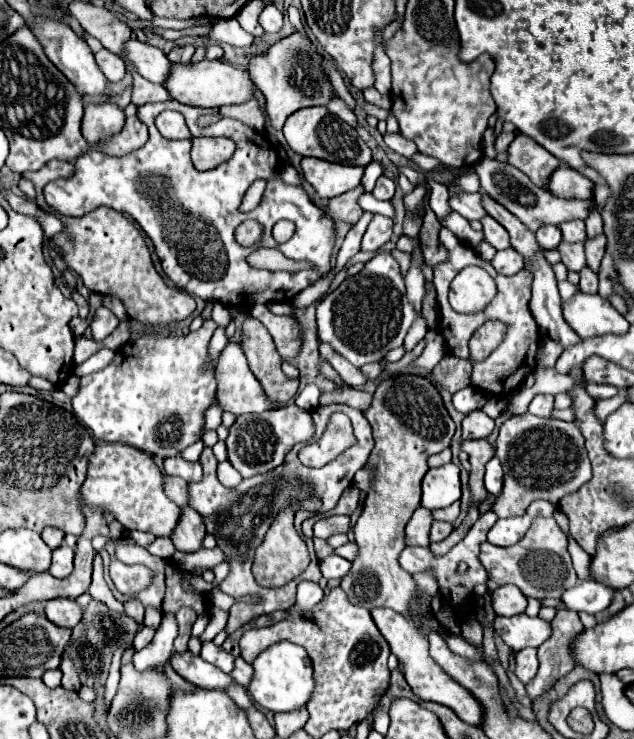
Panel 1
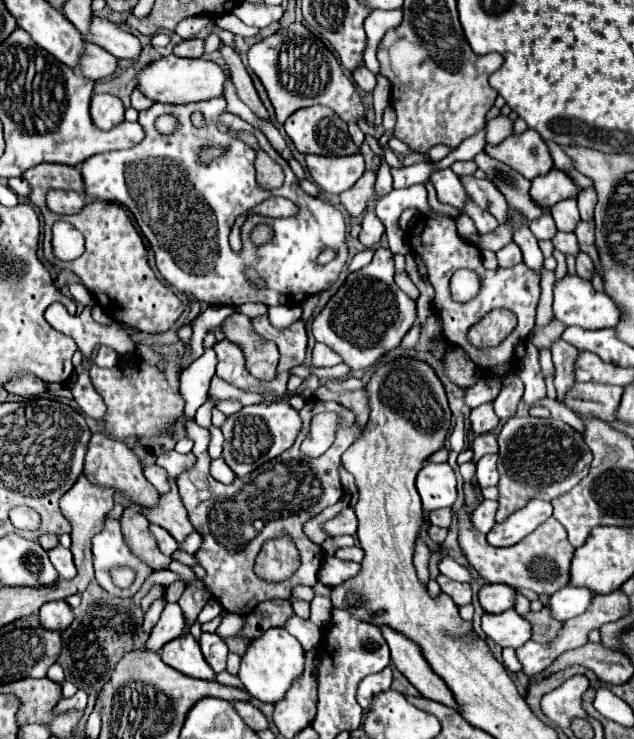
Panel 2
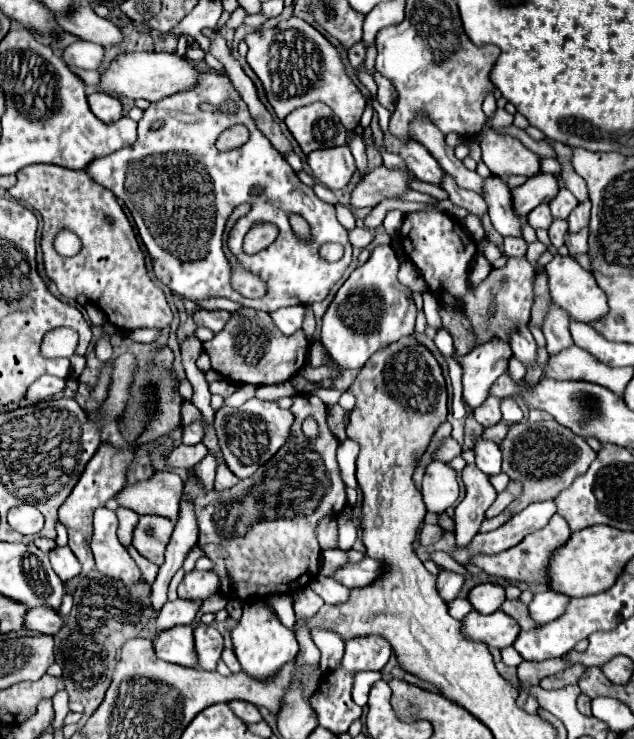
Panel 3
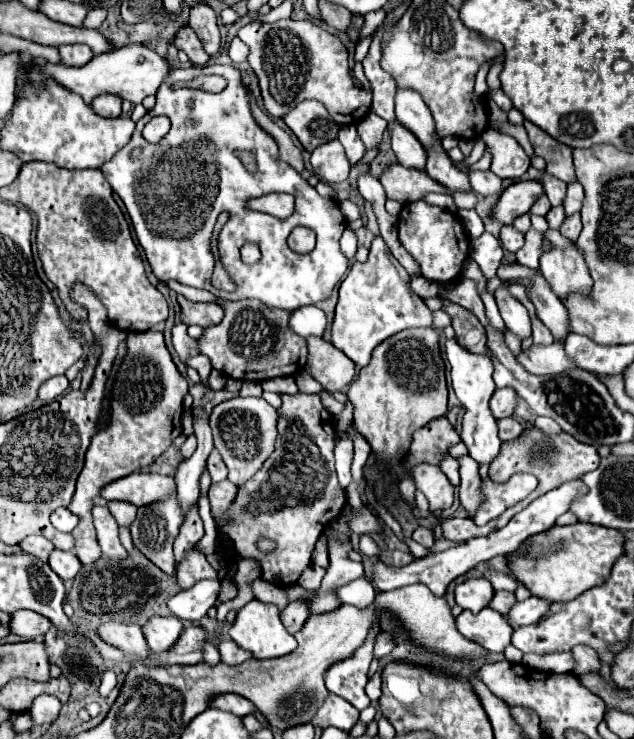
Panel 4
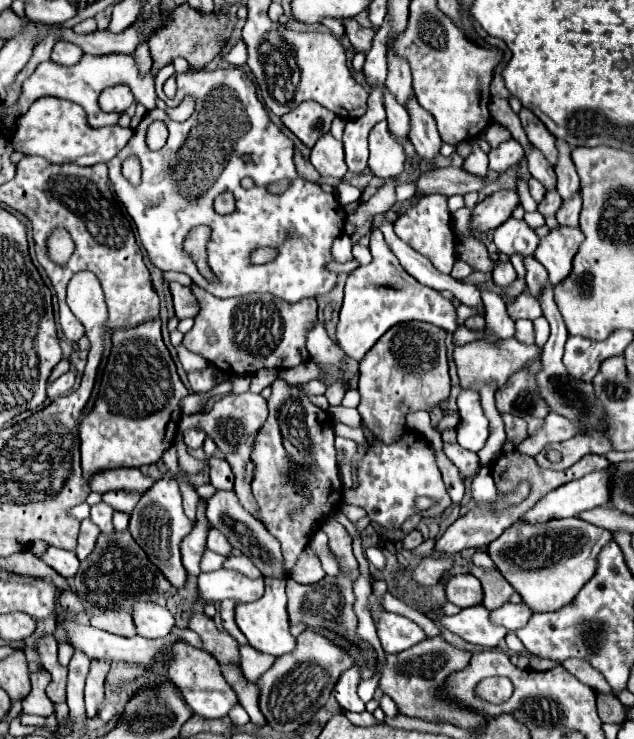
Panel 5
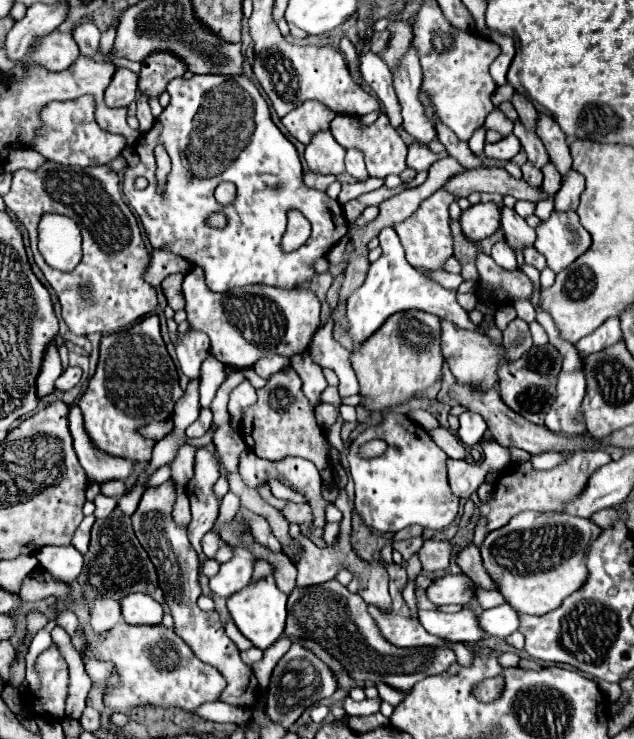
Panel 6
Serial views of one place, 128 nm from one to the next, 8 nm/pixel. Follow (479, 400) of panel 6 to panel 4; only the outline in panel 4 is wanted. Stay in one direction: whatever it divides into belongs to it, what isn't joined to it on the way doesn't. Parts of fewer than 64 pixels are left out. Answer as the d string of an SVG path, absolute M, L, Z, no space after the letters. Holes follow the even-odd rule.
M502 418L498 420L498 436L502 442L508 442L508 440L514 440L516 436L522 434L522 424L516 420L516 418Z

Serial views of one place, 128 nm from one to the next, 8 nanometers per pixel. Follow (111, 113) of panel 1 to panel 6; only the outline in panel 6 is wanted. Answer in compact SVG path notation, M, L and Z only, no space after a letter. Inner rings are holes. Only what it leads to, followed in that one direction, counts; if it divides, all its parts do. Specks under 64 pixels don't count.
M118 68L118 72L114 74L110 86L106 88L104 102L110 108L128 106L136 98L136 88L138 88L136 84L138 84L138 76L134 72L130 72L126 68Z

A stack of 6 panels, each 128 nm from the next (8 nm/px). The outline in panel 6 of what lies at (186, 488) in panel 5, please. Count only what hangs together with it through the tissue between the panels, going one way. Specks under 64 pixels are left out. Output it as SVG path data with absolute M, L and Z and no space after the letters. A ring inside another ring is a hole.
M182 446L176 454L176 458L172 462L168 462L170 466L170 472L172 472L172 480L176 484L180 484L182 488L188 486L188 480L192 480L192 472L194 472L194 452L196 448L194 446Z

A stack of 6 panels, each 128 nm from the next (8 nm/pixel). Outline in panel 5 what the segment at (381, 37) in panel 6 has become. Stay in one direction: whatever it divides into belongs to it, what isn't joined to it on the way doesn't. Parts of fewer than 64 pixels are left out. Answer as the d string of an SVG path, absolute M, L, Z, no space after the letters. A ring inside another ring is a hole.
M354 18L342 20L342 24L344 24L344 30L346 30L346 38L356 48L356 52L368 52L370 46L372 46L374 30L372 28L362 28Z

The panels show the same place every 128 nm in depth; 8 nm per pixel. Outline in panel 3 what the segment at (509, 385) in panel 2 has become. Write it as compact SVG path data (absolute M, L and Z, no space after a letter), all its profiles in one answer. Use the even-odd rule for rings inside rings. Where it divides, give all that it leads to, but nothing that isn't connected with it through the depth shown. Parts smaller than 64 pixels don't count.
M512 356L512 358L509 360L508 370L512 379L517 383L520 383L526 375L526 369L524 368L523 364L514 356ZM514 396L512 398L504 398L502 400L502 420L506 424L514 424L514 422L520 422L522 420L522 410L520 410Z

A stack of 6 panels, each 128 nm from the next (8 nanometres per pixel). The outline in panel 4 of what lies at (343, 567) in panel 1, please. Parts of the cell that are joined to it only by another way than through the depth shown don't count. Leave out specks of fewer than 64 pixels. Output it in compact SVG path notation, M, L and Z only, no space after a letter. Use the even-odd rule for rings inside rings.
M572 480L568 484L562 484L560 488L556 490L550 490L546 492L544 496L536 498L528 508L524 508L522 512L518 512L504 528L500 530L494 530L490 532L488 536L480 536L480 538L472 538L468 542L462 542L462 544L456 544L444 552L436 552L436 554L430 554L426 558L420 558L420 560L414 560L412 564L408 566L400 566L400 568L394 568L394 566L386 566L382 560L376 560L374 566L372 566L372 578L368 578L374 588L378 590L394 590L394 588L400 588L400 586L408 586L408 584L416 584L416 582L422 582L426 586L430 586L432 594L434 596L440 596L444 598L446 594L446 588L452 580L456 580L458 576L464 576L468 570L472 570L478 562L486 562L486 560L492 560L494 556L506 556L506 554L512 554L516 552L522 542L534 534L540 534L544 530L548 530L554 520L564 514L570 506L570 502L574 500L574 496L578 494L584 494L586 488L580 480Z

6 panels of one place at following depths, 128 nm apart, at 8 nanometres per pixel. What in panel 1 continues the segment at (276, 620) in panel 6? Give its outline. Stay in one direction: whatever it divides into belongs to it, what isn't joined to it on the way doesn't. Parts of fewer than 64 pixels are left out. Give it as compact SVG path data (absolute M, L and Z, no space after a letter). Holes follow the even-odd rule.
M278 642L264 650L254 662L254 678L248 686L248 692L252 694L254 702L266 710L272 712L294 712L296 708L304 708L312 700L314 692L314 670L312 662L302 646L296 646L292 642Z

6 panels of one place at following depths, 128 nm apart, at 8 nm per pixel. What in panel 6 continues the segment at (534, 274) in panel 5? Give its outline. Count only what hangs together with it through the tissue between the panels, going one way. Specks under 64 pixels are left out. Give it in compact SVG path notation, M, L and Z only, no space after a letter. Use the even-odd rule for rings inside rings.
M526 248L524 250L524 262L534 266L536 270L544 270L546 268L546 260L544 260L544 256L536 248Z

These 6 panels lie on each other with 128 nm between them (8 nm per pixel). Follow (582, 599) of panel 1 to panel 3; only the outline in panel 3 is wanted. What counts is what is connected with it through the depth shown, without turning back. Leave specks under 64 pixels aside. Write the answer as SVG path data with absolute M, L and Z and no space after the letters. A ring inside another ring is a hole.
M554 590L538 592L538 594L534 594L534 600L530 602L530 616L540 624L558 620L566 612L568 600L570 600L570 596L564 596Z

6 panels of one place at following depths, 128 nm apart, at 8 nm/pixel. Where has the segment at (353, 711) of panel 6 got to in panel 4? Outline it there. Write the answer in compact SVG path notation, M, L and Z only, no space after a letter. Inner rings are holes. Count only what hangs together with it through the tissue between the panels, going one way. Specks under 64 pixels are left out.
M370 636L366 644L356 652L354 658L340 660L324 672L326 688L334 694L340 694L342 698L348 698L350 704L356 706L358 710L364 710L370 704L364 692L364 686L368 682L368 666L372 662L372 648L374 648L374 638Z

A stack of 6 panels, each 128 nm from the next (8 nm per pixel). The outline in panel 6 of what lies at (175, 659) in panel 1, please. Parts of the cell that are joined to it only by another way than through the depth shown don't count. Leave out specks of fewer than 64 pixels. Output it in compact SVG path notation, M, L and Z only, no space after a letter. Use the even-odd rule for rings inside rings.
M128 594L120 604L128 624L162 624L164 608L148 594Z

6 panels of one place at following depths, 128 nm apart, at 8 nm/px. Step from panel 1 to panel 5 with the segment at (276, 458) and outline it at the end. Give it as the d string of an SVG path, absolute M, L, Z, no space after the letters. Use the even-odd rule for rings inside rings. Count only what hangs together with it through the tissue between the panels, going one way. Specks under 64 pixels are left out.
M244 392L244 394L226 394L226 398L216 400L214 406L208 412L183 416L179 424L179 429L182 433L185 433L191 427L200 426L200 428L204 428L206 436L210 436L214 440L214 444L218 446L220 454L230 464L230 468L232 468L232 472L236 476L234 478L234 492L238 494L240 504L252 514L256 512L256 502L252 498L250 484L246 480L246 466L248 466L250 456L252 456L252 444L256 440L256 432L264 426L266 418L268 418L266 400L260 394Z

